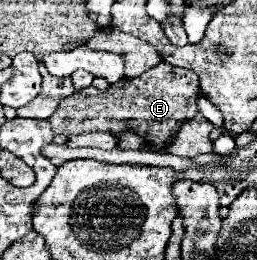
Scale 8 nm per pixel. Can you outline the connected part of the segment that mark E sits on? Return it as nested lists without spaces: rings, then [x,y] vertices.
[[[160,62],[144,76],[138,76],[134,80],[122,78],[118,80],[118,84],[106,90],[96,90],[94,86],[88,86],[74,92],[72,96],[64,98],[64,102],[60,102],[58,110],[50,116],[50,124],[54,134],[66,138],[86,132],[110,132],[112,136],[120,138],[122,134],[134,132],[142,138],[148,138],[148,142],[156,146],[154,152],[164,154],[160,146],[164,146],[164,142],[168,142],[168,138],[172,138],[172,134],[180,130],[182,122],[200,114],[196,100],[198,76],[192,70],[174,68],[166,62]]]

